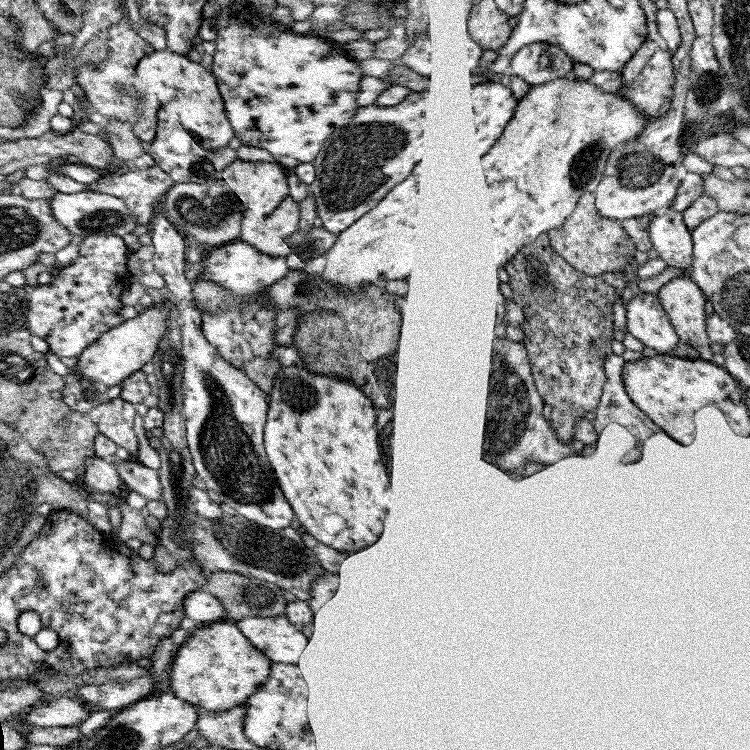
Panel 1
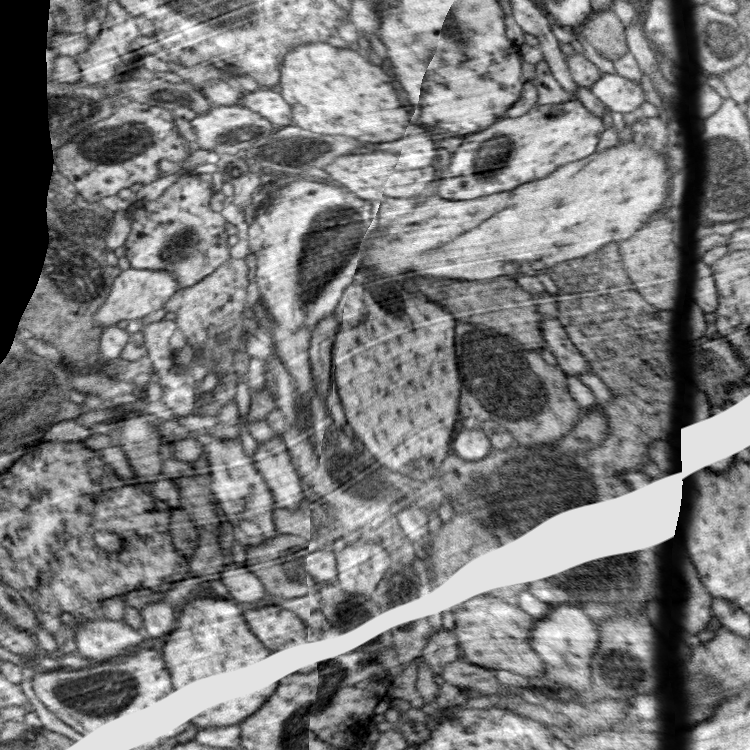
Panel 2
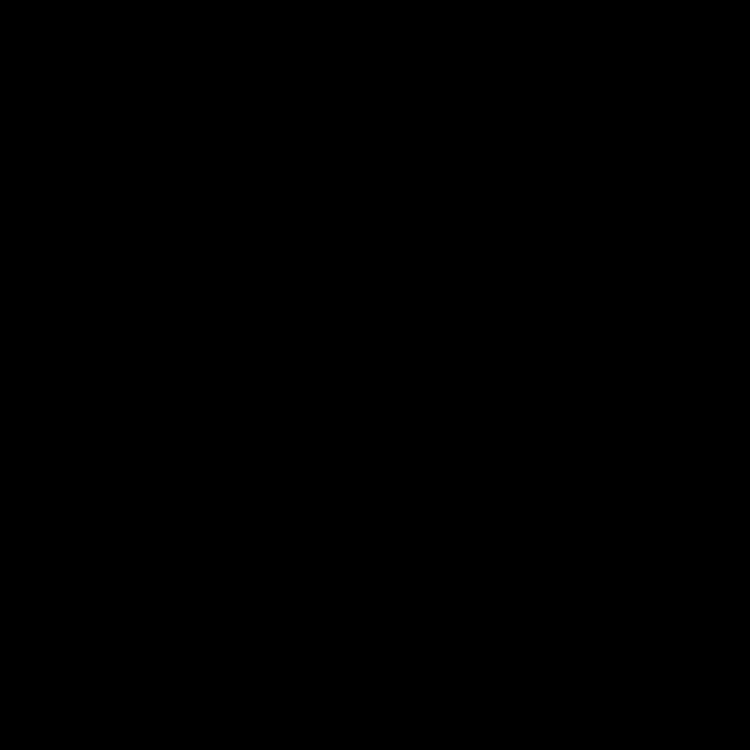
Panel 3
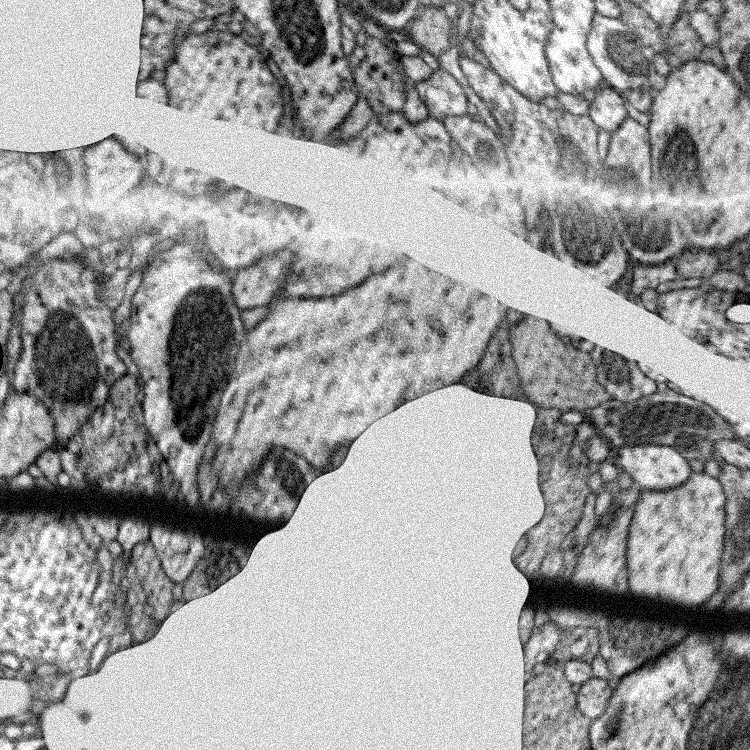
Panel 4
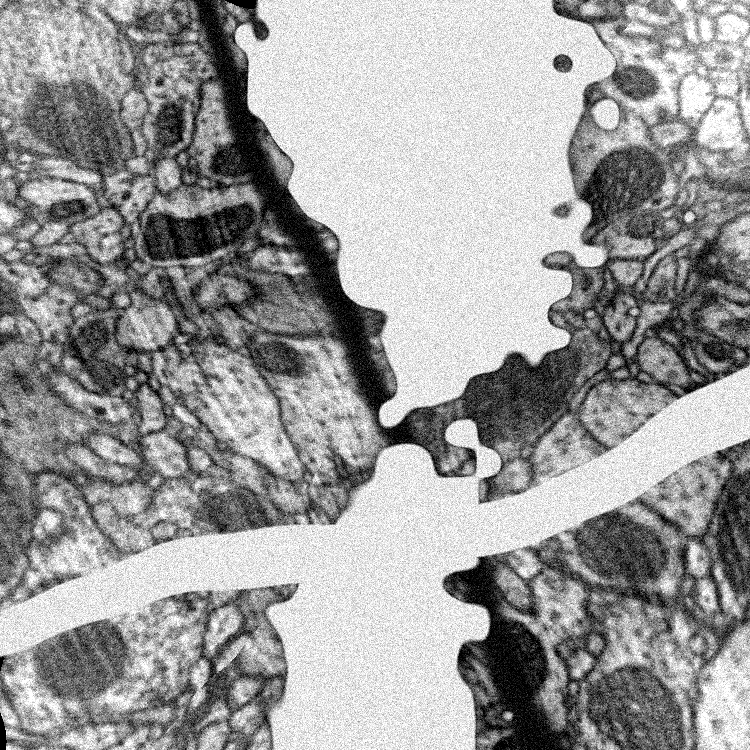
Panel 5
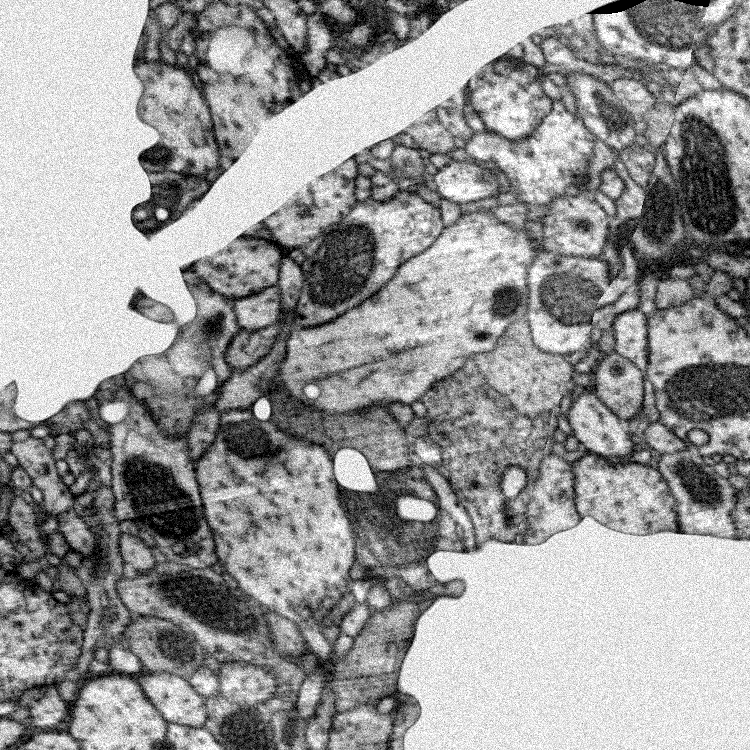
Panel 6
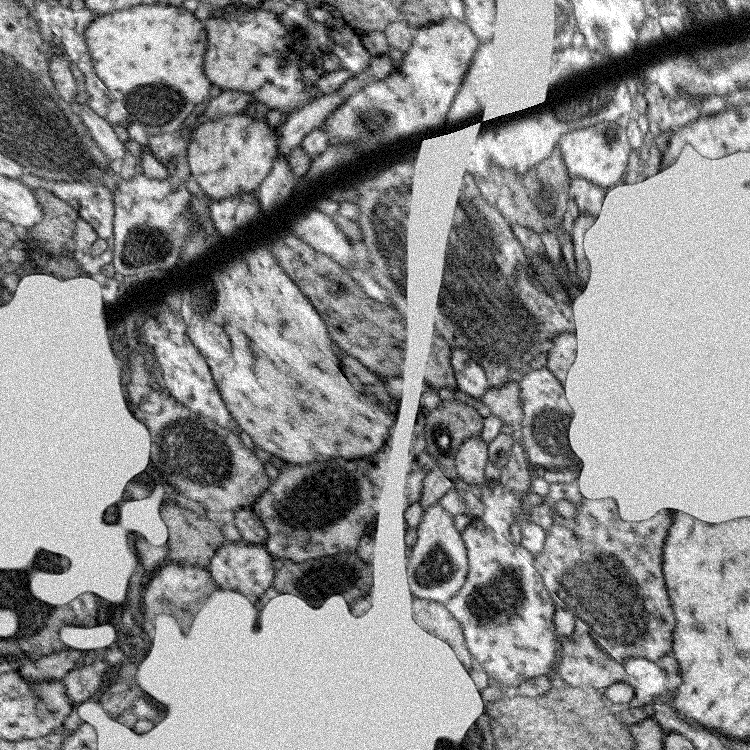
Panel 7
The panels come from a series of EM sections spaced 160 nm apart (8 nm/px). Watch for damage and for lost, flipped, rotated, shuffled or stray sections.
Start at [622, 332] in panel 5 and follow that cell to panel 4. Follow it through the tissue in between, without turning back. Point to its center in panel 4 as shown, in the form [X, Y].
[655, 466]

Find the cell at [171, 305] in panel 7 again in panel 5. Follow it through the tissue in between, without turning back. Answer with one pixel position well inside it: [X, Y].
[236, 330]

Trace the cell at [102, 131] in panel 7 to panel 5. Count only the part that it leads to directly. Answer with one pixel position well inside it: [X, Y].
[167, 175]

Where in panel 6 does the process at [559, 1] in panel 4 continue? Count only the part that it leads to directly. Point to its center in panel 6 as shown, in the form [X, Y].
[540, 166]

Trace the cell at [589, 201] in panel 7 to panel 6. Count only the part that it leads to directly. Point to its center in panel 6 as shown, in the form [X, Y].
[630, 330]

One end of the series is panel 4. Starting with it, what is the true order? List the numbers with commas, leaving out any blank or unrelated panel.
4, 2, 6, 1, 5, 7

